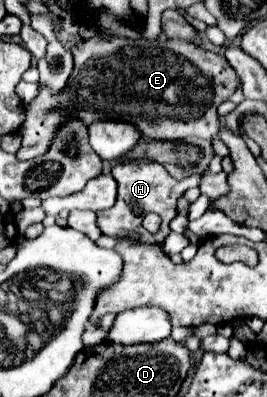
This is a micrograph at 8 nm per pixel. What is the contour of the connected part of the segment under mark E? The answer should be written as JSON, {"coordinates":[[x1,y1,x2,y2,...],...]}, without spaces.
{"coordinates":[[105,36,105,46,71,48,71,54,75,68,67,86,57,94,53,94,49,88,39,88,39,94,25,106,27,120,19,130,23,136,23,144,17,152,19,160,29,160,47,152,55,132,67,122,67,116,79,116,87,126,97,120,125,120,127,124,135,124,143,136,153,140,185,140,191,136,213,140,219,132,217,106,229,100,239,88,239,76,223,56,187,40,161,42,147,38,129,40]]}

